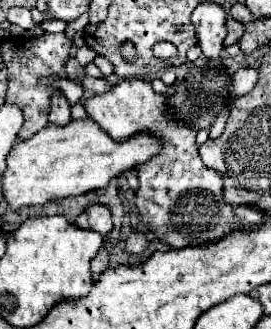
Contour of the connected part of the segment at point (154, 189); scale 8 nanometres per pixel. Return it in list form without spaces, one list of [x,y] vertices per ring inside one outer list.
[[[125,79],[113,91],[95,95],[85,101],[87,115],[111,135],[113,141],[125,141],[139,133],[155,135],[163,145],[161,151],[147,163],[135,167],[139,187],[135,191],[135,205],[147,229],[171,249],[195,247],[215,243],[233,231],[249,231],[251,225],[233,213],[233,205],[223,199],[223,175],[203,165],[195,135],[197,129],[189,123],[179,123],[167,117],[167,97],[151,89],[149,81]]]

